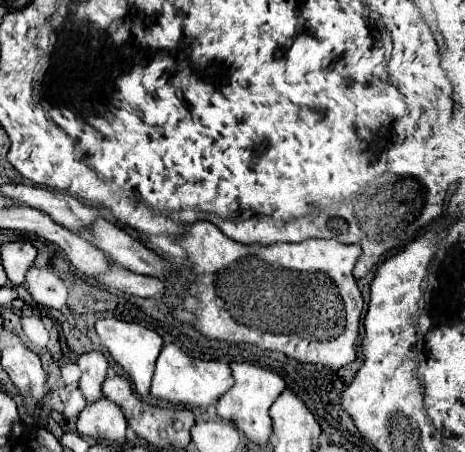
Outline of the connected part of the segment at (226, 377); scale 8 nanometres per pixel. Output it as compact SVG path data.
M165 343L159 357L157 367L151 383L151 395L157 399L171 401L175 405L189 405L191 409L201 407L207 409L215 405L215 401L233 385L233 377L229 371L229 365L223 361L201 361L195 357L189 357L179 345Z

